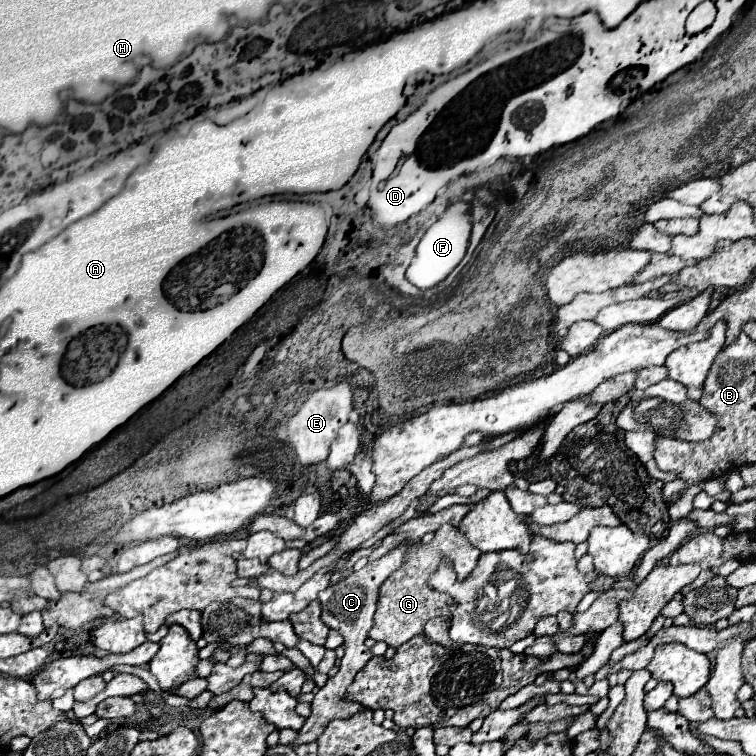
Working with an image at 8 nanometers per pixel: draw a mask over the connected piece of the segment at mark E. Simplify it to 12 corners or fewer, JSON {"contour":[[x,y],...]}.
{"contour":[[340,382],[308,396],[288,420],[288,440],[304,466],[328,458],[352,410]]}

